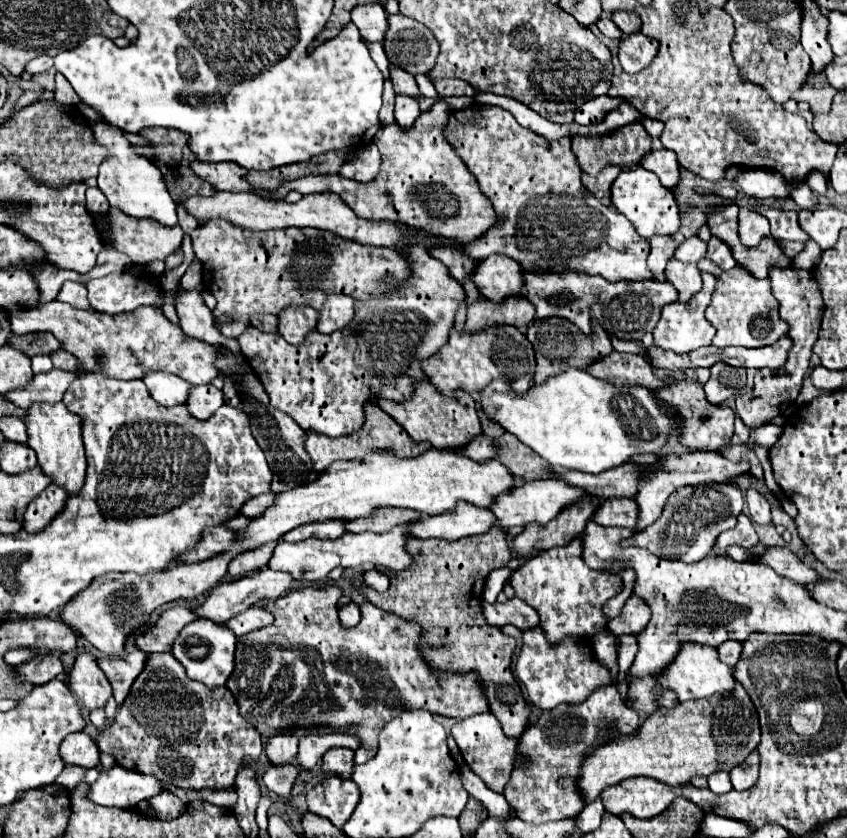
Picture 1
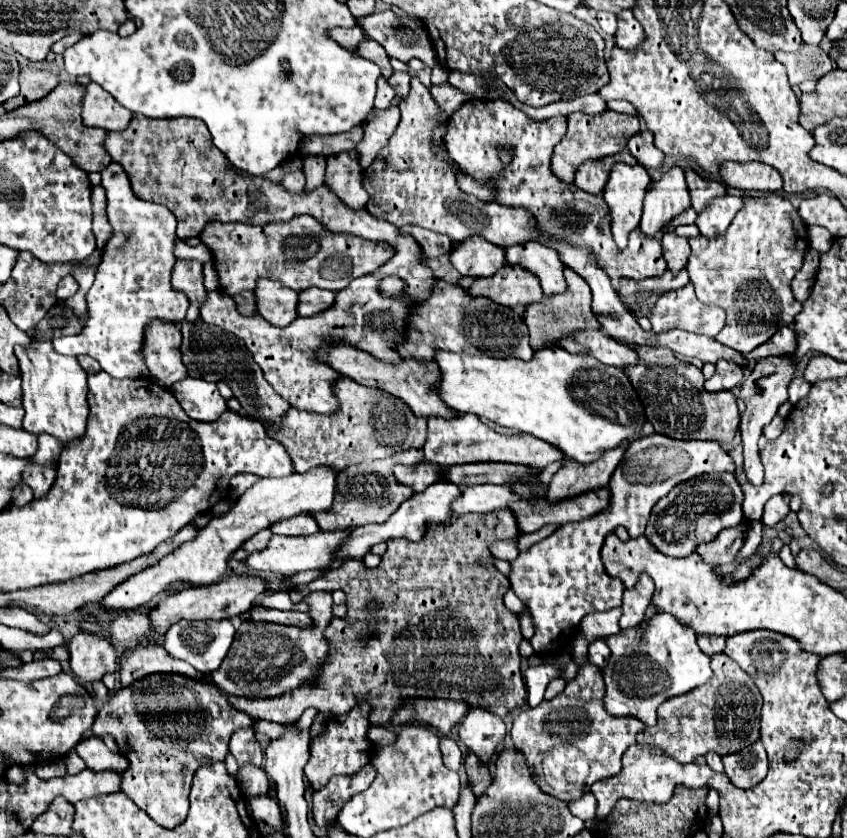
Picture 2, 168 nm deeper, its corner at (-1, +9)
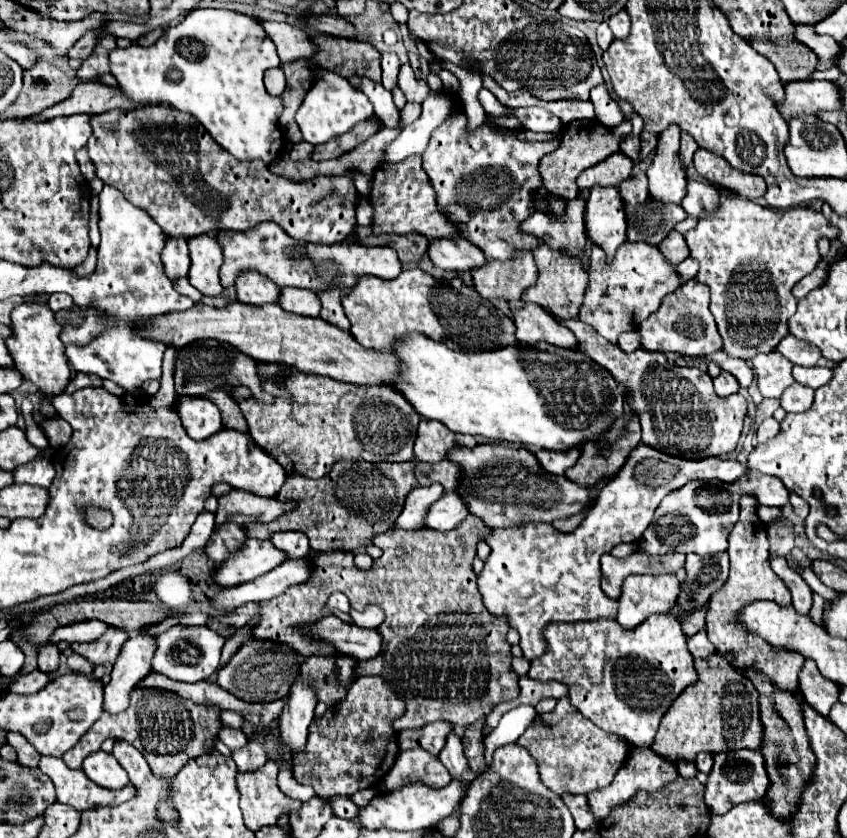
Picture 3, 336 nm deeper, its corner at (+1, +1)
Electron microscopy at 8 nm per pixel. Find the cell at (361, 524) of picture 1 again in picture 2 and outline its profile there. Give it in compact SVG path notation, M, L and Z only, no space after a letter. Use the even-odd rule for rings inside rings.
M412 449L412 451L404 451L402 455L388 457L384 461L364 461L340 469L338 493L332 503L332 511L322 511L320 515L314 515L318 527L324 531L332 531L332 529L336 531L336 529L354 529L358 525L368 525L368 523L384 523L400 507L400 503L414 493L410 487L402 487L402 483L396 481L396 477L392 475L392 467L396 463L412 465L422 461L424 461L422 451Z

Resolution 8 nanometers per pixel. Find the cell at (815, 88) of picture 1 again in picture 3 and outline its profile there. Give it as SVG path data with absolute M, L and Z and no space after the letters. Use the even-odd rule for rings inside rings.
M780 39L778 43L750 41L750 45L760 55L764 55L766 59L772 61L772 65L776 67L776 71L784 83L800 81L800 79L792 79L792 77L810 75L818 63L818 57L814 55L814 51L810 51L806 45L802 45L798 41L786 41L786 39Z

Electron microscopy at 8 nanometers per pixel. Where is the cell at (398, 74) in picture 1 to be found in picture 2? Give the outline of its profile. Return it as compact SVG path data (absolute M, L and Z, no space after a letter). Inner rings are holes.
M364 39L364 43L360 43L360 47L356 49L356 53L358 53L360 57L366 57L368 61L374 61L374 63L380 67L382 77L388 79L388 77L392 75L392 65L390 65L390 61L388 61L388 53L384 51L384 47L382 47L380 43L370 41L370 39Z

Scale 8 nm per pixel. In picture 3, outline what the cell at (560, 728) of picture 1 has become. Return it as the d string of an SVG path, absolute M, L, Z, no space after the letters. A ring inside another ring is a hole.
M568 697L558 699L556 709L548 715L546 721L542 717L536 717L516 743L530 751L530 755L538 763L544 785L558 795L588 795L594 789L608 787L618 773L618 767L622 767L626 755L632 749L632 745L624 737L606 733L590 723L570 703Z

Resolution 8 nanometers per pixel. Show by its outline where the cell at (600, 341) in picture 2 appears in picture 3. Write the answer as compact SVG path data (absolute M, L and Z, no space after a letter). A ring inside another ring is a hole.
M510 303L514 323L516 323L516 339L524 345L536 345L536 343L552 343L556 347L564 349L578 349L576 335L554 321L554 317L546 315L542 307L534 307L534 303Z

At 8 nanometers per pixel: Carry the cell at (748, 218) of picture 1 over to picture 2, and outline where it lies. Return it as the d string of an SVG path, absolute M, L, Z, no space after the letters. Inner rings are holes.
M744 195L744 207L736 213L736 217L732 219L732 223L730 223L730 227L728 227L728 231L726 231L724 235L718 235L716 239L708 239L706 235L698 235L698 237L688 237L688 241L690 241L690 247L692 247L692 253L690 253L690 257L688 257L688 267L686 267L686 269L688 269L688 273L690 273L692 285L696 287L696 297L698 297L702 303L706 303L706 305L718 305L718 307L722 307L722 309L726 311L726 325L724 325L724 329L716 335L716 341L720 341L720 343L724 343L724 345L736 349L738 353L748 353L748 351L756 349L758 345L766 343L780 327L790 325L790 323L794 321L794 317L800 313L802 303L798 303L798 301L794 299L794 295L792 295L792 291L790 291L790 281L792 281L794 275L800 271L800 267L802 267L802 263L804 263L804 255L806 255L806 251L808 251L810 245L808 245L806 223L800 219L798 209L792 207L792 203L790 203L786 197L780 197L780 195L756 195L756 197L754 197L754 195Z

